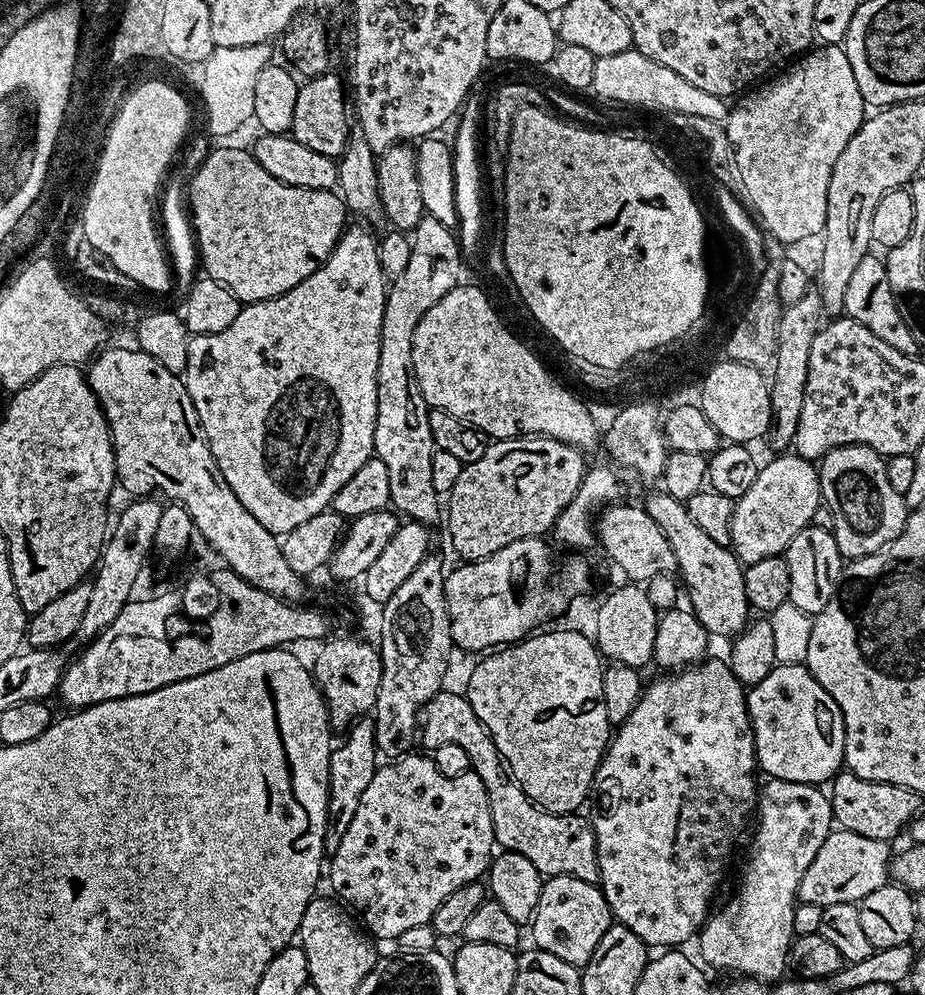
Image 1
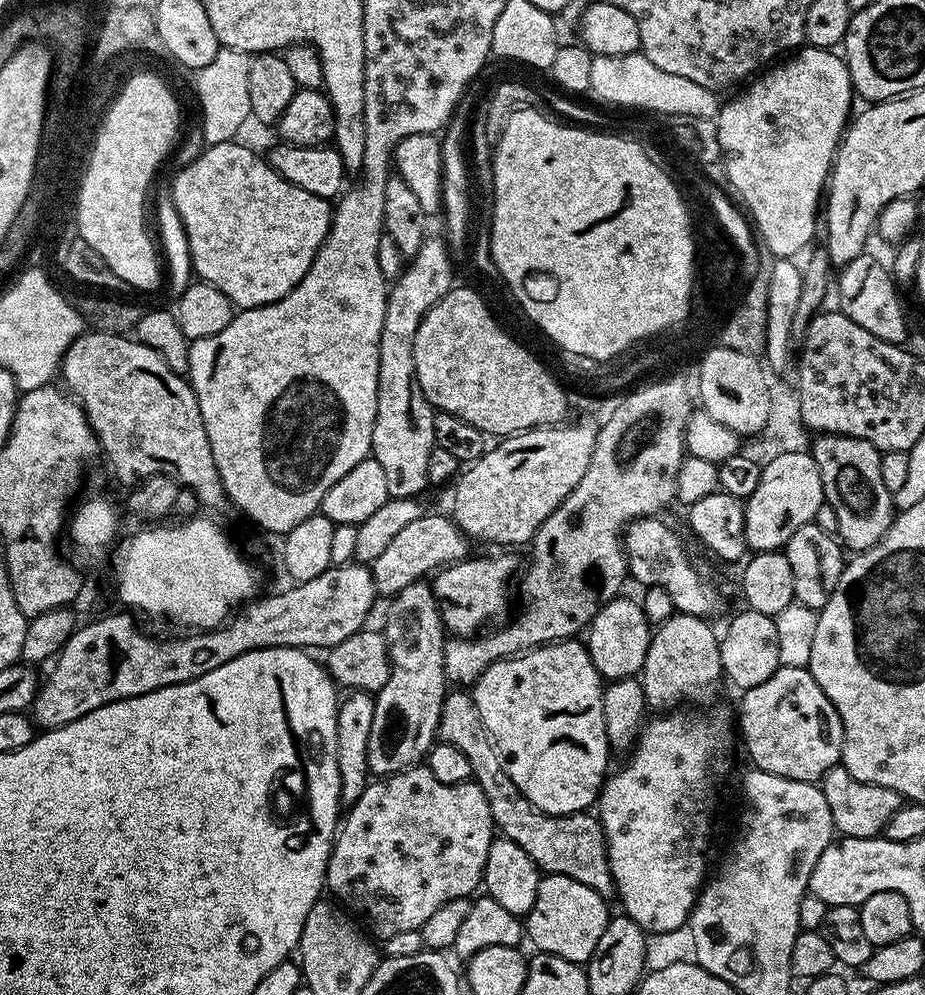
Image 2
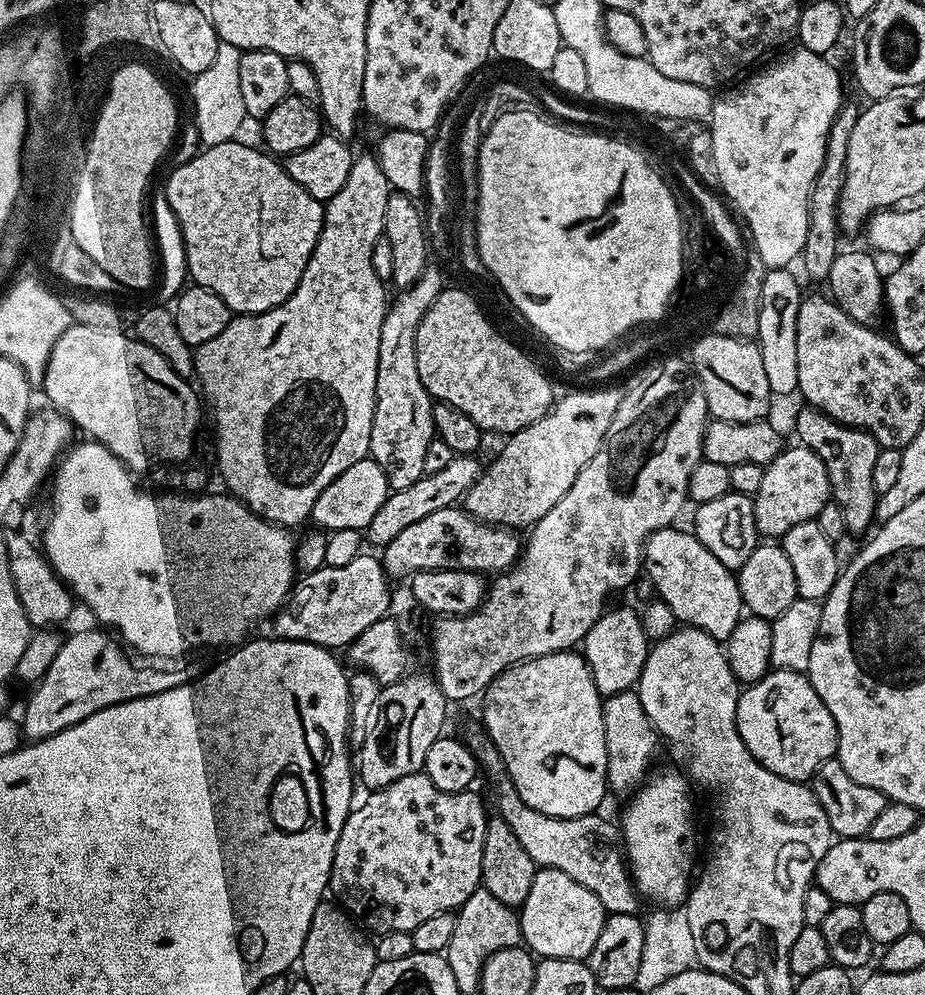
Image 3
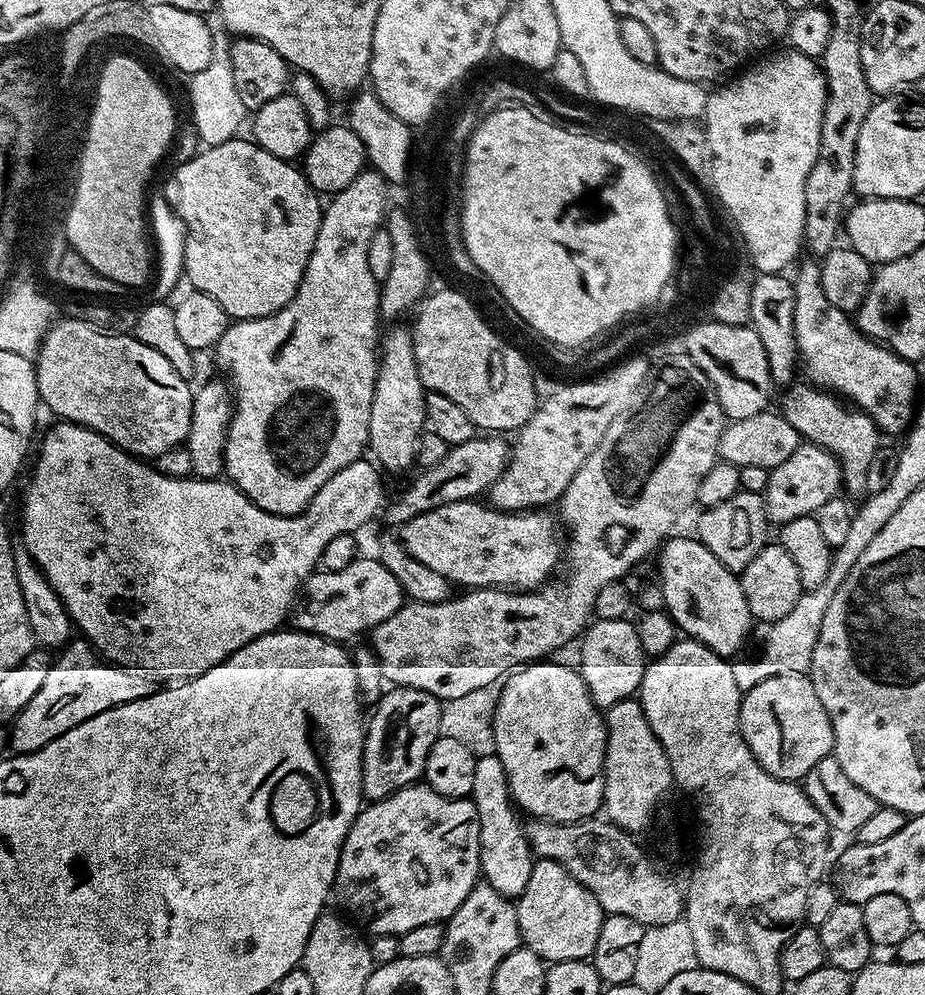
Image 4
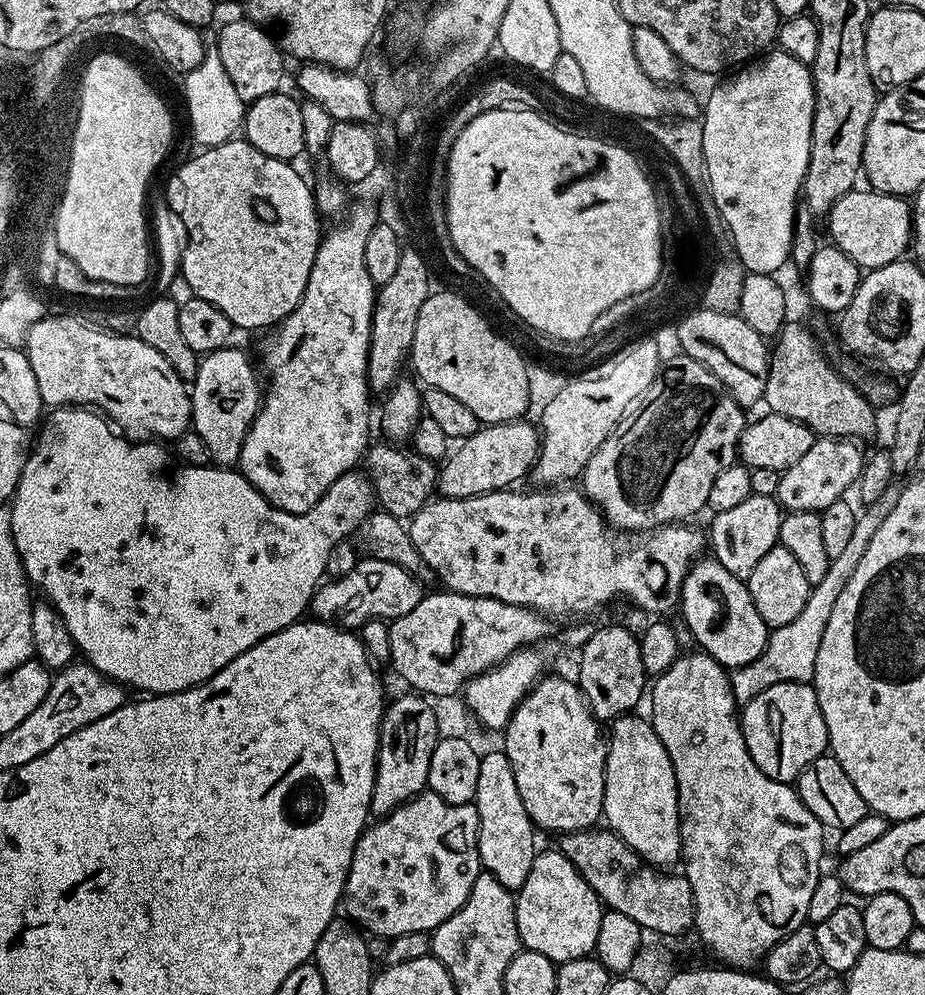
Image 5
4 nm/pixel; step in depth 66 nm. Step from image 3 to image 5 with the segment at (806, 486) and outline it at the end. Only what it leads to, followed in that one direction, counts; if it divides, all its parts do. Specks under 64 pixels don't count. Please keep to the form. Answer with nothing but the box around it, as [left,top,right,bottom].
[776,438,866,512]

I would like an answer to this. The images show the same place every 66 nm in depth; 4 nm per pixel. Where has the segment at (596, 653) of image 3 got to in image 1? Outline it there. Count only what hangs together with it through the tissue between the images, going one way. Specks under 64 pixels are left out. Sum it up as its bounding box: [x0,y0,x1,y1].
[594,582,658,669]

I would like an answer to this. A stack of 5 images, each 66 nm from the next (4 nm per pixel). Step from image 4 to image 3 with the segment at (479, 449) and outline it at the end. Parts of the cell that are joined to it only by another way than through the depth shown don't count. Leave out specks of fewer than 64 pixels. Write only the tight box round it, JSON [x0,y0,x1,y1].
[366,454,482,546]

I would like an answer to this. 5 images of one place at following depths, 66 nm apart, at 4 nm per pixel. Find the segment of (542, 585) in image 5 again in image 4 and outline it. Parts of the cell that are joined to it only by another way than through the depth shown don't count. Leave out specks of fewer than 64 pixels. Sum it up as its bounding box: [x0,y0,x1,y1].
[398,499,562,590]

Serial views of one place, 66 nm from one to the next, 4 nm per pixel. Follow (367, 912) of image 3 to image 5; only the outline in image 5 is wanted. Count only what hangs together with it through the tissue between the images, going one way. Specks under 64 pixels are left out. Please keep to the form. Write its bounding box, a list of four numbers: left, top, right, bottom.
[342,790,482,938]

